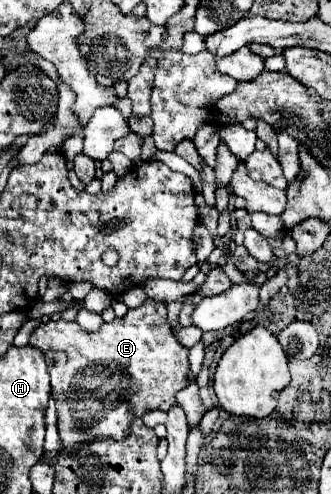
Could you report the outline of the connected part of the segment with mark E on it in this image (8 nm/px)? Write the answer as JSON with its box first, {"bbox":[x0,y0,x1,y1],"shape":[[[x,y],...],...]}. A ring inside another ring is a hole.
{"bbox":[29,299,189,455],"shape":[[[147,299],[141,307],[129,309],[123,319],[113,319],[111,323],[101,325],[97,331],[87,331],[75,321],[49,321],[31,333],[29,345],[41,349],[49,365],[51,395],[57,409],[57,429],[63,449],[71,455],[79,453],[89,441],[125,439],[131,433],[129,425],[135,415],[141,419],[153,409],[169,411],[173,405],[177,405],[177,391],[185,389],[189,379],[189,353],[177,343],[173,331],[169,329],[167,301]]]}

